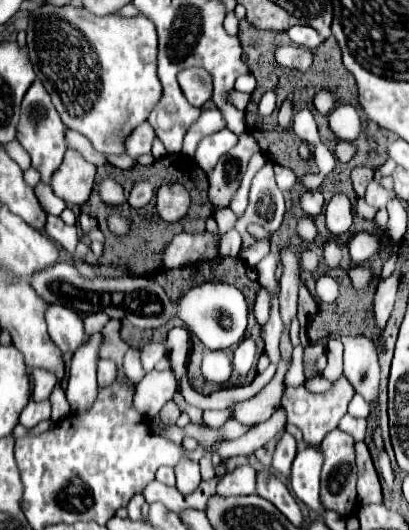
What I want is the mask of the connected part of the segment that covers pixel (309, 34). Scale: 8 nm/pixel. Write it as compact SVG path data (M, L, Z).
M293 26L287 30L287 34L289 34L293 44L303 46L303 48L317 48L321 44L319 32L315 28L309 28L309 26Z

